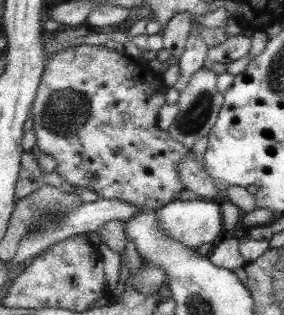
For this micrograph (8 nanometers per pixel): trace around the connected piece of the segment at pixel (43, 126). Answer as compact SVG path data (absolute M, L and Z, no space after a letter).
M112 44L103 45L72 45L52 55L46 62L45 75L41 79L41 86L38 87L38 95L34 100L33 107L33 129L36 135L35 144L38 145L41 153L47 153L53 161L55 161L55 172L70 183L74 187L84 187L98 194L100 198L117 198L127 201L138 209L146 209L149 211L157 211L161 207L168 205L171 201L178 200L180 193L184 190L182 180L179 179L179 162L183 161L191 148L187 148L183 143L174 139L168 130L158 129L156 123L156 115L160 111L160 107L164 107L166 103L166 87L162 83L162 74L154 73L152 69L144 69L138 61L134 61L132 57L128 57L127 53L118 53L118 50L112 48Z

